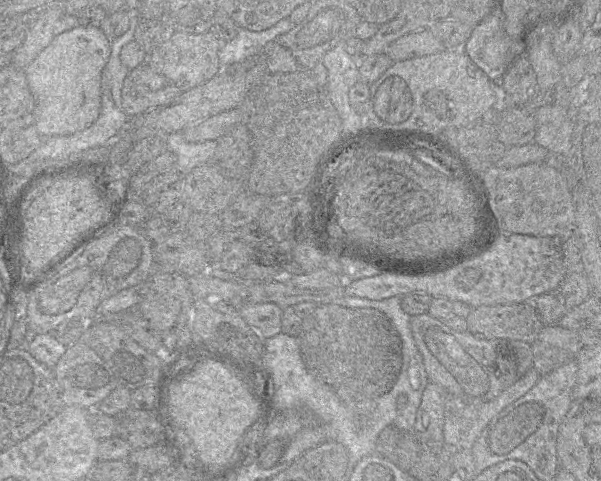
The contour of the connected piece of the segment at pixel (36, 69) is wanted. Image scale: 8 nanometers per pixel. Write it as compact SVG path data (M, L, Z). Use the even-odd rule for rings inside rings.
M77 26L54 36L50 44L25 69L29 89L35 101L35 125L41 136L66 136L92 125L101 109L101 74L109 59L111 41L100 27Z

